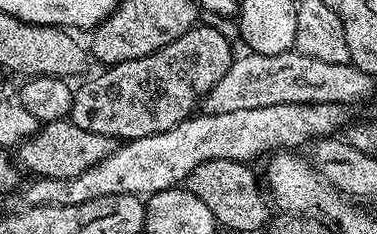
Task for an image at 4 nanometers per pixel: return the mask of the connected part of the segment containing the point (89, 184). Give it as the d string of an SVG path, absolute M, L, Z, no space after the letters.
M287 103L286 105L266 105L262 109L238 109L235 113L214 113L206 115L193 113L183 119L174 129L166 129L166 133L154 133L150 137L138 137L121 142L116 150L110 153L98 165L86 169L86 173L78 173L73 179L31 180L32 184L24 191L23 202L30 207L38 205L76 205L82 201L94 201L94 197L103 195L138 195L147 197L162 189L181 186L198 165L206 161L219 159L239 159L253 161L259 155L267 156L281 149L299 148L299 143L332 137L349 122L349 108L342 103Z

